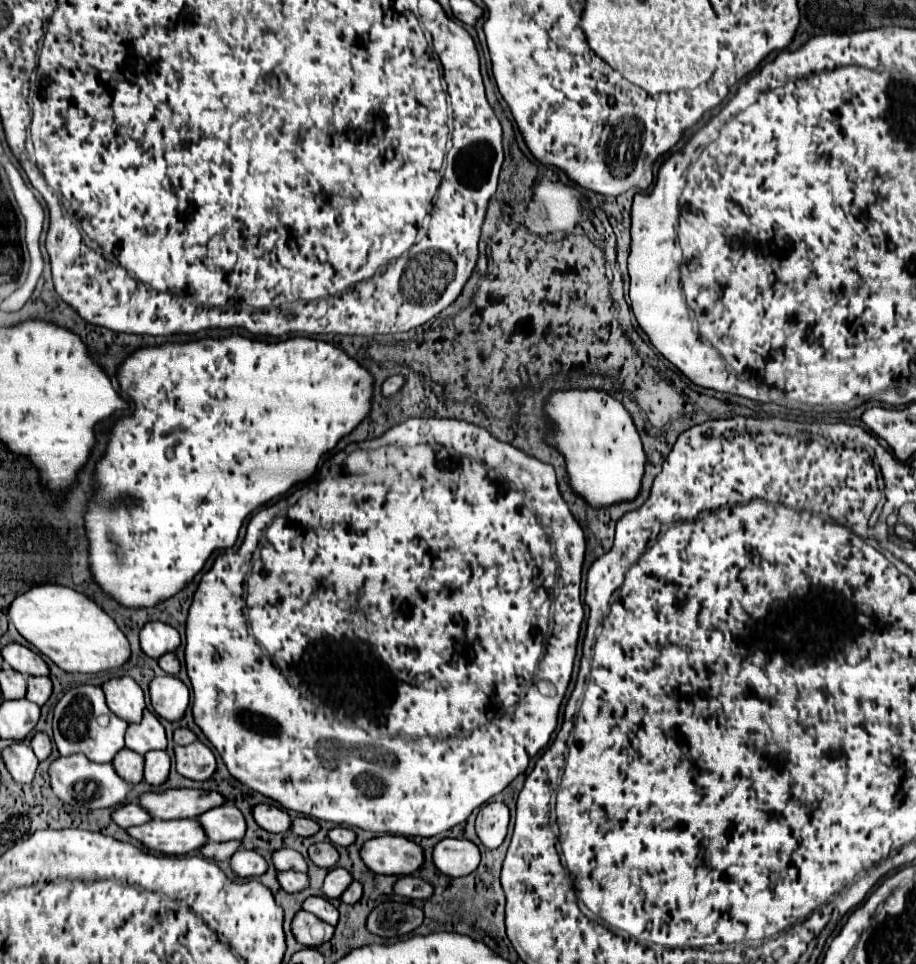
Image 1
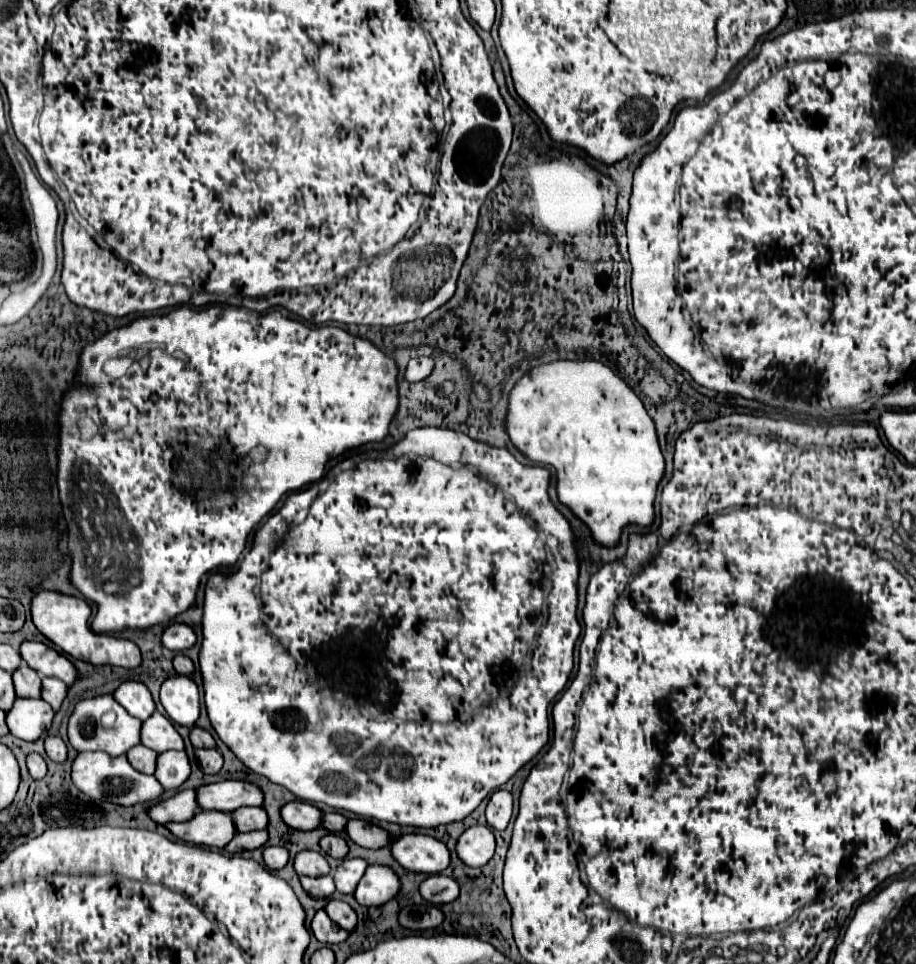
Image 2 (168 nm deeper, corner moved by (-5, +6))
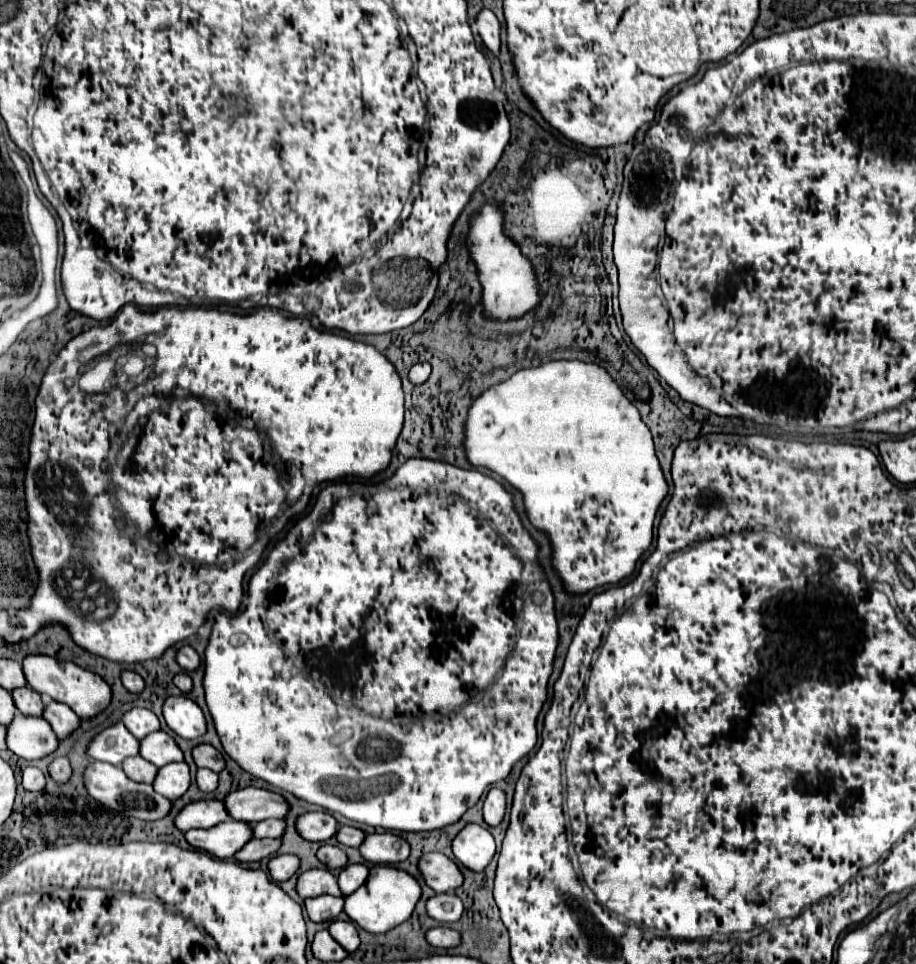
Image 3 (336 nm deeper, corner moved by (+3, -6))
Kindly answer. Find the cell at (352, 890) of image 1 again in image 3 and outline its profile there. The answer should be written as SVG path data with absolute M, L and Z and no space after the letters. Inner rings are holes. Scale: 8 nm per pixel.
M373 866L369 870L367 882L345 898L343 910L363 930L373 932L373 934L383 934L411 916L419 896L421 896L421 888L417 880L411 878L407 872L391 868L391 866Z

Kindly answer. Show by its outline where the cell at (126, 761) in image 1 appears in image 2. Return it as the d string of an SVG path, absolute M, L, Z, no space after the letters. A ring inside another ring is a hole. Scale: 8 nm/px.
M139 744L139 746L133 746L129 752L127 752L127 758L131 762L131 766L143 774L153 774L155 772L155 762L157 762L157 752L155 750L149 750L147 746Z

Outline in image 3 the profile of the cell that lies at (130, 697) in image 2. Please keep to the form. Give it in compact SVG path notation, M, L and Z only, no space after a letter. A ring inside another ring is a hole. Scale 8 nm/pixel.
M131 708L129 712L123 714L123 724L137 740L141 740L147 734L159 730L157 716L147 708Z

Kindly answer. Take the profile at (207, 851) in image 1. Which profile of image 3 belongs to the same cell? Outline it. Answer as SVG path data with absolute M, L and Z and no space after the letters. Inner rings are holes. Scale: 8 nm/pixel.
M251 840L247 842L247 846L243 846L243 850L239 850L239 854L235 854L235 860L237 862L257 862L261 858L267 858L267 856L273 856L277 850L279 850L281 842L279 840Z

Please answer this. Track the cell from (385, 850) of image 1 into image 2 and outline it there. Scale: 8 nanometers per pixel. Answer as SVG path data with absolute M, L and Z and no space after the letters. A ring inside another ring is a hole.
M423 834L399 836L391 844L391 852L403 868L409 868L413 872L439 874L451 862L449 848L437 838L423 836Z

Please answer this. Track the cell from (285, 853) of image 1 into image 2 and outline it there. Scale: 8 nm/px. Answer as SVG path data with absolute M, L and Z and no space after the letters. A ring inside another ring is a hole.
M305 850L295 856L295 870L299 876L319 878L319 876L327 876L331 872L331 866L321 852Z

